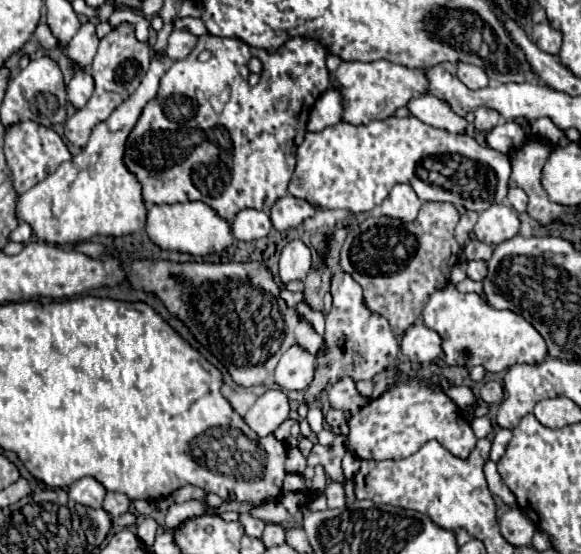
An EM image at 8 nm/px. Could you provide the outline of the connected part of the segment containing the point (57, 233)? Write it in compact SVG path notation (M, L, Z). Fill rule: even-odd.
M152 57L150 69L146 73L146 77L142 79L138 91L134 91L122 105L118 105L118 109L114 109L114 113L98 123L92 129L92 135L86 143L86 147L74 155L70 161L64 161L54 173L50 173L46 179L42 179L38 185L34 185L32 189L28 189L26 193L18 195L18 205L16 205L16 217L24 223L28 223L32 227L32 233L46 243L52 245L72 245L72 243L80 243L80 241L88 241L96 235L104 235L104 237L120 237L120 235L130 235L134 231L144 229L144 221L146 221L146 205L142 201L142 187L138 183L138 179L124 167L124 143L126 137L130 135L130 131L134 129L144 105L156 97L158 91L158 81L164 75L166 65L160 63L156 57Z

